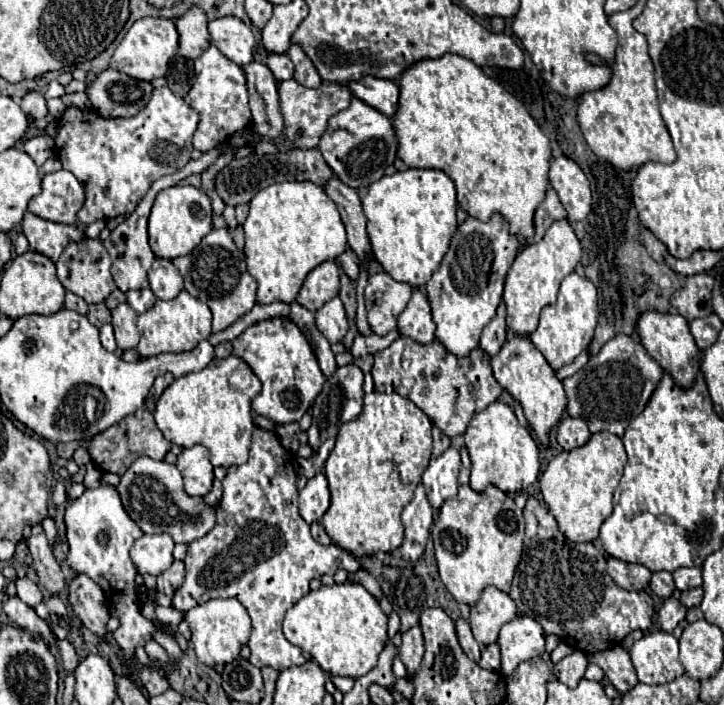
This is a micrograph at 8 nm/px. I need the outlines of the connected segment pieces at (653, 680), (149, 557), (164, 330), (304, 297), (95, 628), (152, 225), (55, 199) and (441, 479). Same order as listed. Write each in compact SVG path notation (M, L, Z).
M646 632L630 646L638 680L644 684L666 684L684 674L678 660L678 640L664 632Z
M144 534L138 538L130 550L130 558L140 574L162 574L172 564L174 540L170 534Z
M182 290L174 300L156 300L156 304L138 316L138 330L140 330L140 342L136 346L138 354L142 358L158 356L164 352L188 352L194 350L198 342L206 340L212 330L212 312L204 302L198 302L198 298L190 296L186 290Z
M328 260L324 264L316 266L306 276L306 280L304 280L304 284L302 284L300 292L298 292L296 302L306 310L316 312L318 308L324 306L324 302L338 296L338 290L340 290L338 266L336 266L336 262Z
M78 574L68 588L68 602L72 610L80 616L88 630L106 640L106 622L110 618L110 610L106 596L102 594L102 588L86 574Z
M170 186L162 190L152 206L152 214L148 218L148 236L152 252L160 258L174 260L192 252L200 240L212 230L212 208L208 196L194 186Z
M60 170L54 174L44 174L42 192L34 196L28 210L44 220L76 224L76 212L82 208L84 188L74 178L72 172Z
M450 446L442 456L430 460L424 472L424 488L434 508L440 508L446 498L456 494L458 470L460 470L460 448L456 446Z

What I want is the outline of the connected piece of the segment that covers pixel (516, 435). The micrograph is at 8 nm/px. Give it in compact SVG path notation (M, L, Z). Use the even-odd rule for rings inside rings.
M492 402L486 410L474 414L466 432L464 432L464 446L470 452L472 474L470 486L476 492L484 492L488 484L498 486L506 494L520 492L536 482L540 472L540 452L530 436L530 432L520 426L514 410L504 402Z

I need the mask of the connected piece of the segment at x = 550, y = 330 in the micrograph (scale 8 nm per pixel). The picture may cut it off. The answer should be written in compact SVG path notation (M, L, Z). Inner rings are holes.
M572 272L562 280L562 286L558 292L558 302L554 306L546 306L542 310L538 330L532 332L528 338L542 352L542 356L548 360L548 364L554 370L558 370L566 364L572 364L590 346L596 324L598 324L598 290L586 276Z

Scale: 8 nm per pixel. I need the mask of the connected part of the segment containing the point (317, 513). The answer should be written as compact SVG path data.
M318 472L314 478L308 480L304 490L300 490L300 516L312 524L322 520L324 512L330 506L330 492L328 492L328 482L322 472Z

